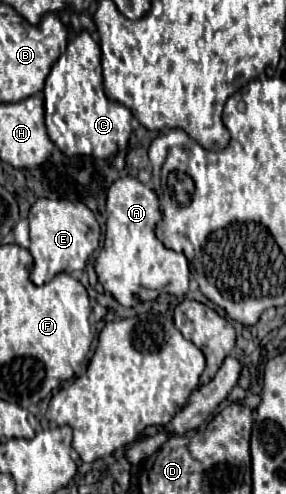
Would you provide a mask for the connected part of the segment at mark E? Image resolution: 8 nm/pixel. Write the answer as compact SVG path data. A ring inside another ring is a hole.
M39 198L31 206L29 216L29 251L33 254L33 270L31 280L35 286L47 284L55 274L59 272L75 272L83 270L87 264L87 258L97 250L99 238L101 238L101 226L93 212L81 204L71 200L49 200Z

